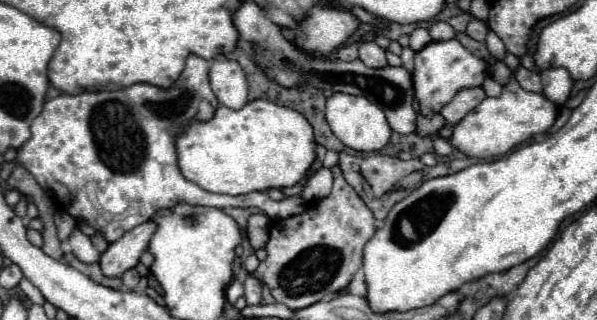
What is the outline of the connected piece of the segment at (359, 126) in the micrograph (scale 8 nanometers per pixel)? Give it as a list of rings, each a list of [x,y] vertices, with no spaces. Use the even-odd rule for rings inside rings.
[[[333,93],[327,99],[325,117],[327,117],[331,131],[343,145],[347,145],[355,151],[363,151],[363,153],[381,151],[389,143],[391,133],[393,133],[383,111],[379,111],[379,107],[375,107],[369,99],[363,99],[361,95],[335,95]]]

